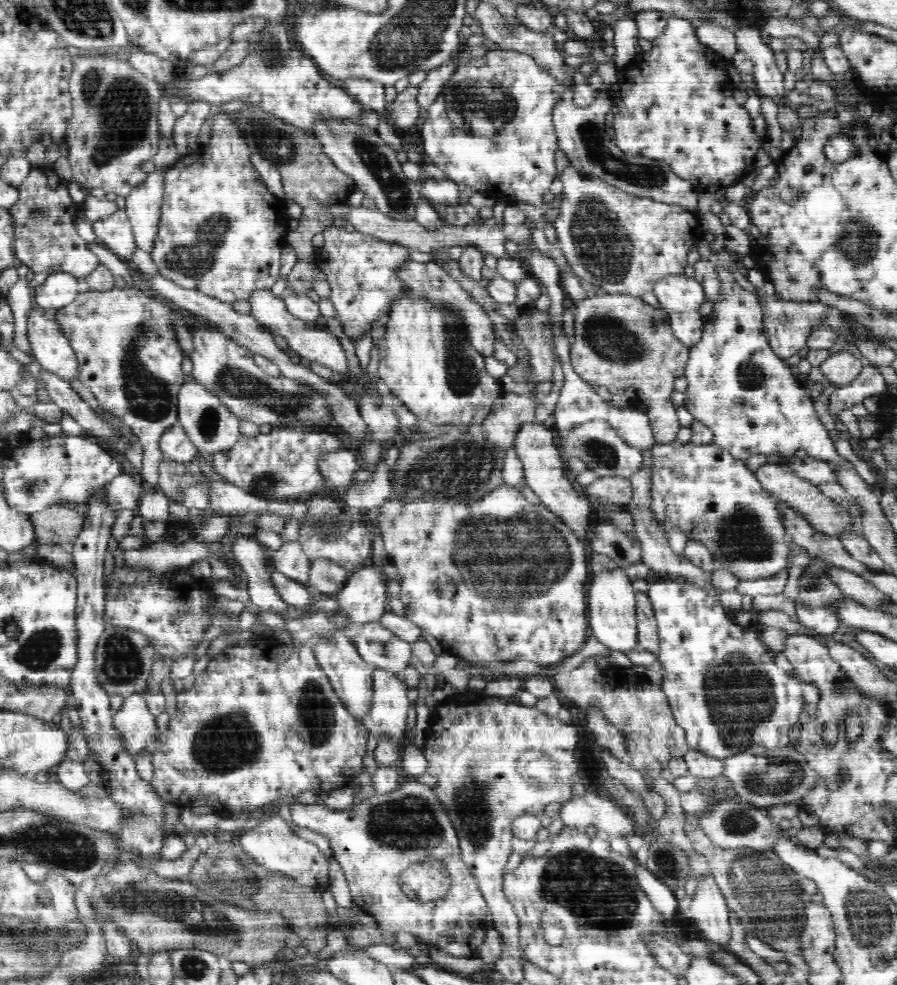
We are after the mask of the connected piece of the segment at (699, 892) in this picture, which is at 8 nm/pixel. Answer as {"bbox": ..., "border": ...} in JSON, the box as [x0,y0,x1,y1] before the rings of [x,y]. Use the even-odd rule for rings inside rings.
{"bbox":[685,874,732,953],"border":[[[711,874],[697,885],[696,894],[691,897],[685,924],[693,922],[702,932],[702,938],[720,946],[721,950],[732,953],[729,906]]]}

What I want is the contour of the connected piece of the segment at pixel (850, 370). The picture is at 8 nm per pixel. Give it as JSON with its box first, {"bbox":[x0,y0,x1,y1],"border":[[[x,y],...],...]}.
{"bbox":[819,349,865,388],"border":[[[836,349],[822,362],[819,369],[830,384],[840,388],[850,384],[863,368],[865,361],[856,359],[852,353]]]}

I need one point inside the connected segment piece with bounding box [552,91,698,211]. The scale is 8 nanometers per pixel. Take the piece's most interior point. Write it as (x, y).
(581, 133)

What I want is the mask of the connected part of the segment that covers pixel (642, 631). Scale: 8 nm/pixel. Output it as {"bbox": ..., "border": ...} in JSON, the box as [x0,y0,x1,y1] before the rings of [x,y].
{"bbox":[635,592,660,653],"border":[[[635,592],[637,605],[638,646],[636,651],[659,653],[660,638],[652,602],[648,594]]]}

